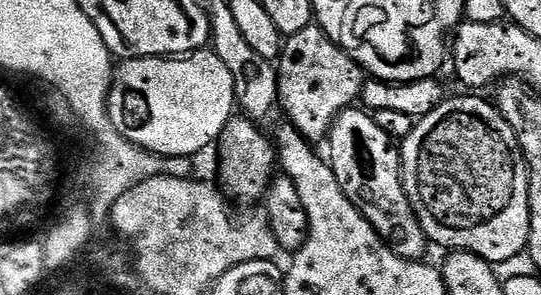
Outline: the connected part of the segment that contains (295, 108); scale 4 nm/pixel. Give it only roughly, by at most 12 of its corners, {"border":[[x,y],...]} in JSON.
{"border":[[319,26],[284,41],[277,99],[310,142],[366,73]]}

